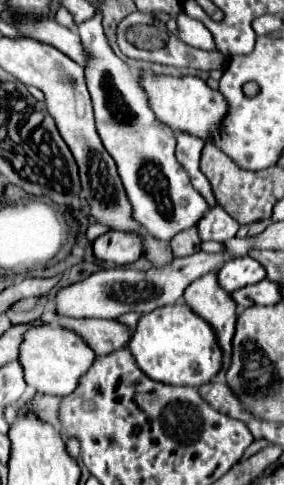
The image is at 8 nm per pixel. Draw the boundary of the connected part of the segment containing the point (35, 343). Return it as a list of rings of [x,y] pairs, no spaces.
[[[37,326],[25,334],[19,354],[21,366],[25,370],[25,382],[43,394],[67,396],[79,384],[79,378],[91,368],[95,362],[95,352],[87,346],[87,342],[75,334],[73,330],[61,326]]]

